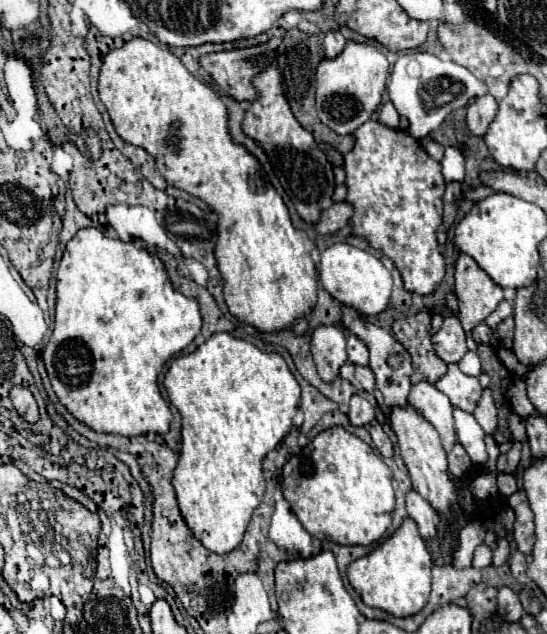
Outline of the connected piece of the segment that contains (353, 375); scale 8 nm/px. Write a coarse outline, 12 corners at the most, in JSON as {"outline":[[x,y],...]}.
{"outline":[[341,365],[339,375],[357,389],[373,391],[371,367]]}

